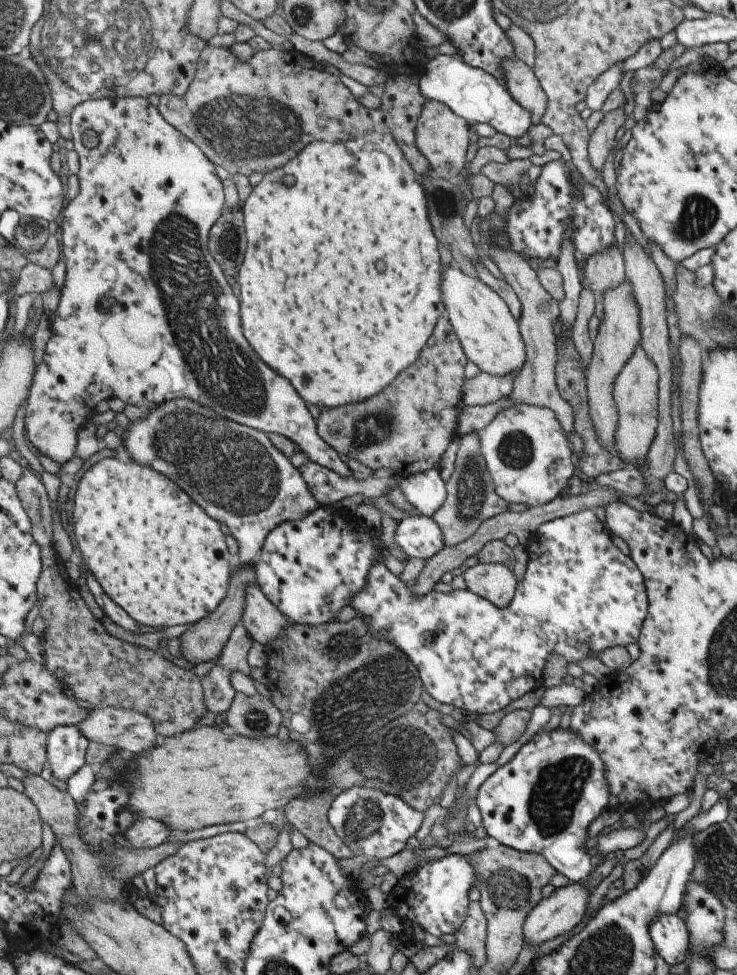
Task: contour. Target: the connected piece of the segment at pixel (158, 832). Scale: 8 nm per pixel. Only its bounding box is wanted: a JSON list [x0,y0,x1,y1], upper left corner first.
[122,818,171,849]

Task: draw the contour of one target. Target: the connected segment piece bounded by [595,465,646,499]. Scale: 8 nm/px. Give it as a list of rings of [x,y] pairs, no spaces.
[[[632,465],[627,466],[624,470],[618,470],[618,472],[597,476],[595,480],[601,487],[621,491],[633,498],[639,499],[645,496],[646,480],[644,480],[642,473]]]

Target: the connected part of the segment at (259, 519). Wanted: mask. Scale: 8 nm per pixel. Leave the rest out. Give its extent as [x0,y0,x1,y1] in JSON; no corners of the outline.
[122,398,320,575]

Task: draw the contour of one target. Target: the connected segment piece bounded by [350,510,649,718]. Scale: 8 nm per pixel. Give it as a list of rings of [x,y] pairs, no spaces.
[[[580,510],[574,514],[568,514],[564,517],[558,517],[554,520],[545,522],[538,527],[538,530],[532,534],[530,542],[526,543],[525,550],[528,553],[529,560],[527,570],[521,582],[517,583],[514,598],[506,608],[498,608],[494,604],[490,604],[485,598],[480,598],[468,589],[456,589],[448,593],[438,592],[435,589],[416,598],[414,590],[406,582],[403,582],[399,576],[396,576],[385,566],[384,562],[374,562],[370,566],[370,572],[366,574],[366,586],[362,586],[362,590],[358,590],[352,598],[350,598],[350,606],[356,610],[357,616],[366,620],[368,632],[384,642],[392,641],[392,644],[402,650],[410,662],[418,669],[420,680],[423,682],[423,688],[434,700],[438,702],[455,706],[460,710],[465,710],[469,714],[475,714],[478,718],[482,714],[492,714],[507,707],[511,702],[524,696],[526,692],[538,689],[543,679],[544,669],[548,658],[552,654],[560,654],[564,656],[570,664],[579,664],[582,658],[587,656],[597,656],[598,652],[612,648],[612,646],[630,646],[638,642],[639,634],[648,614],[648,598],[645,588],[644,578],[634,561],[614,544],[612,534],[608,526],[604,526],[604,522],[600,521],[594,510]]]

